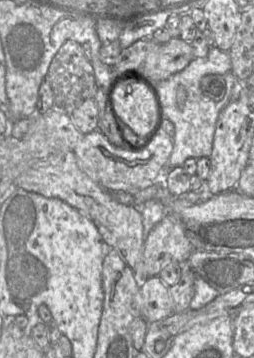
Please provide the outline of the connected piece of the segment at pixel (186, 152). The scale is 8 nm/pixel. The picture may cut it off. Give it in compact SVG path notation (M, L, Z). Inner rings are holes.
M212 46L206 56L194 58L183 70L157 83L164 119L170 120L175 127L172 138L173 150L166 164L166 170L182 166L188 158L210 157L219 113L229 102L237 79L231 72L231 68L231 58L228 51L222 51L218 47ZM208 74L224 76L226 92L219 101L213 101L206 97L200 89L201 79Z

